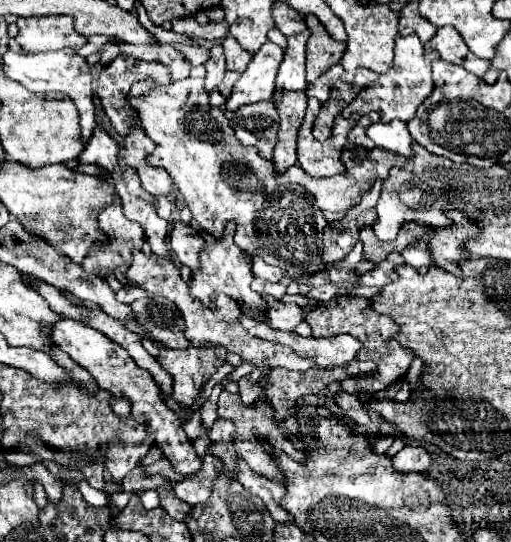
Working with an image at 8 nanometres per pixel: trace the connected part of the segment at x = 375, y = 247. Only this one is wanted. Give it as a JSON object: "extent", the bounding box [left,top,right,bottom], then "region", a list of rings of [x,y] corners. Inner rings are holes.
{"extent":[361,227,409,263],"region":[[[363,227],[363,229],[361,229],[361,241],[363,241],[363,245],[365,245],[363,257],[369,259],[369,261],[375,261],[375,263],[385,261],[389,253],[401,253],[405,247],[409,247],[409,243],[405,241],[403,233],[401,233],[395,241],[383,243],[383,241],[379,241],[379,239],[375,237],[375,233],[373,233],[371,227]]]}

